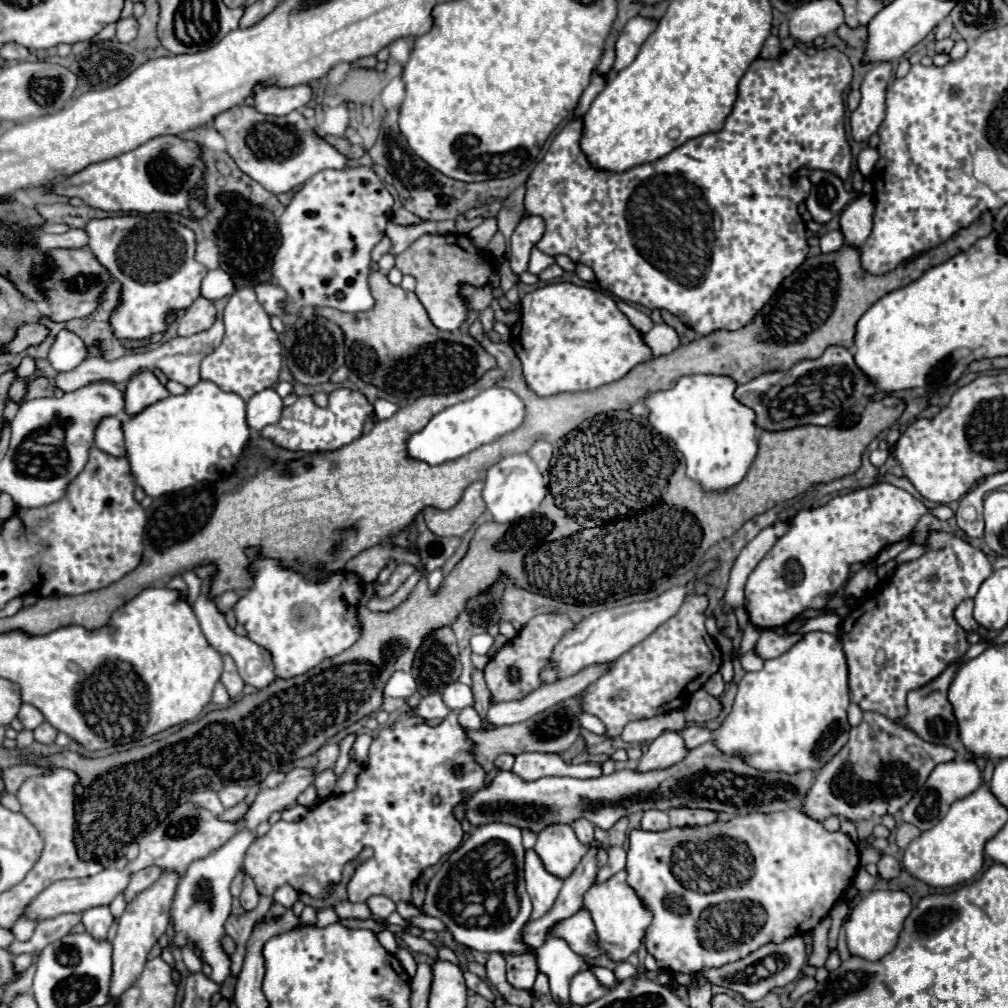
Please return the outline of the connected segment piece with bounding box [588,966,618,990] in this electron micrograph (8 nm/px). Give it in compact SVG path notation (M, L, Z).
M590 966L588 968L594 976L596 976L596 980L606 988L606 990L612 990L612 988L616 988L618 986L618 978L616 978L616 974L610 970L610 968L602 968L602 966Z

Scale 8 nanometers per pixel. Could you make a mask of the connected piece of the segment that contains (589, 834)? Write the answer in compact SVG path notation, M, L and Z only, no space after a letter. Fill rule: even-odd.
M580 818L572 824L572 828L574 828L574 832L582 844L590 844L594 840L594 824L590 824L590 820Z

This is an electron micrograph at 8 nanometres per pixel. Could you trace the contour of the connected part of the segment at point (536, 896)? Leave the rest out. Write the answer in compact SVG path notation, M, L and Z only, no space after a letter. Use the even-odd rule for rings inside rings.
M528 850L526 852L526 890L534 906L530 920L542 918L552 908L560 888L562 888L562 880L552 876L544 868L540 856L534 850Z

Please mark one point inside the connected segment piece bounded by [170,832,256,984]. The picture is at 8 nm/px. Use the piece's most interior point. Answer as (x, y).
(202, 904)

